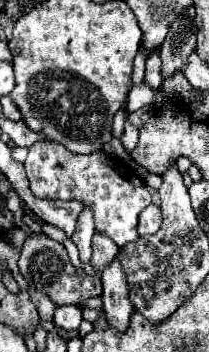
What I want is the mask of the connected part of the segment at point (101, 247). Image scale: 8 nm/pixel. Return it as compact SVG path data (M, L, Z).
M94 234L94 238L92 238L92 260L90 260L90 264L96 268L96 270L104 270L106 266L110 266L110 262L118 256L118 252L120 252L120 248L110 240L110 238L106 238L106 236L102 236L102 234Z

